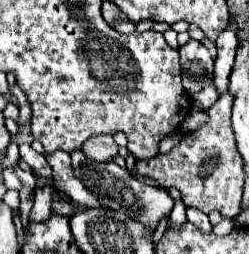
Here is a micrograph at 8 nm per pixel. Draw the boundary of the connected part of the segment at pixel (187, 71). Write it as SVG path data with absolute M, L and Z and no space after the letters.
M190 39L186 45L178 49L178 53L180 53L180 67L182 67L182 85L188 95L198 93L212 83L214 59L210 57L208 49L200 41Z

